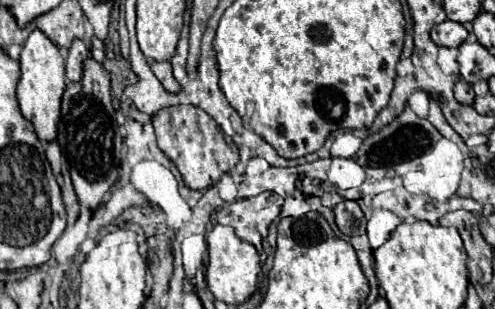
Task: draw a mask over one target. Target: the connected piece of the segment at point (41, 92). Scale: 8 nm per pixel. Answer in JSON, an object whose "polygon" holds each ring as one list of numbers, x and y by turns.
{"polygon":[[34,29,26,43,22,45,20,53,20,81,16,89,16,99,20,105,20,111,26,119,32,121,38,137,42,141,54,141,56,139,56,125,60,117,60,99,66,87,66,75,64,75,64,59,58,51,58,47,40,31]]}

